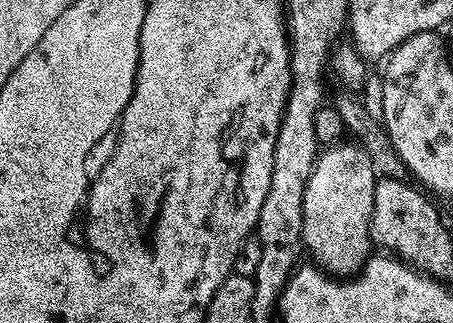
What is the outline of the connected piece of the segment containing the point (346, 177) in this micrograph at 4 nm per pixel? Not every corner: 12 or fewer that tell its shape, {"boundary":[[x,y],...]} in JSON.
{"boundary":[[357,142],[319,154],[302,246],[331,277],[371,258],[376,176]]}

